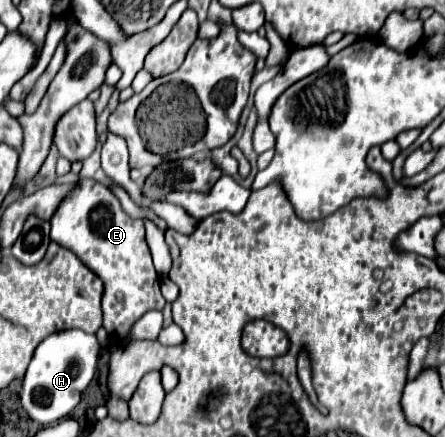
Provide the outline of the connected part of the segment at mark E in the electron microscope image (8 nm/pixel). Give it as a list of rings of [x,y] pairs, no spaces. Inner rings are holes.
[[[92,179],[80,181],[74,195],[64,199],[50,223],[52,241],[72,251],[102,279],[104,329],[118,341],[134,341],[130,337],[134,323],[144,313],[154,309],[162,311],[166,305],[166,299],[160,293],[160,277],[156,277],[152,255],[144,239],[144,223],[128,217],[112,191]]]

